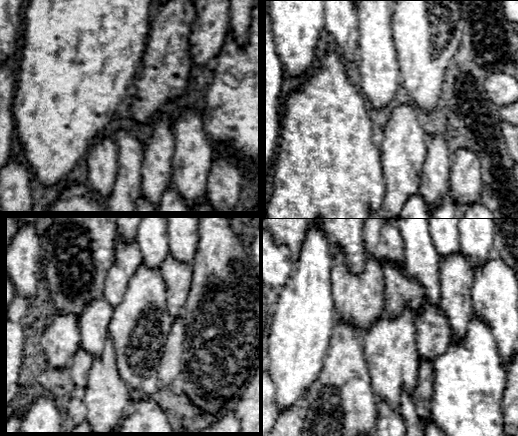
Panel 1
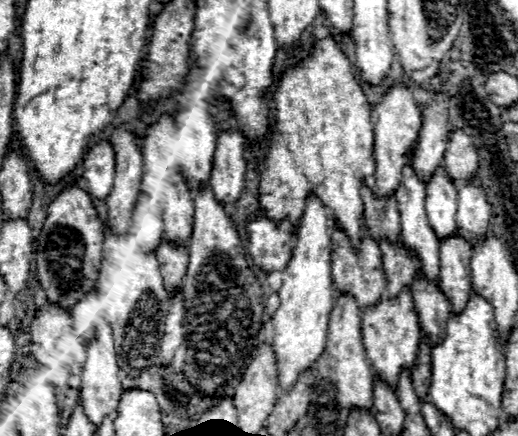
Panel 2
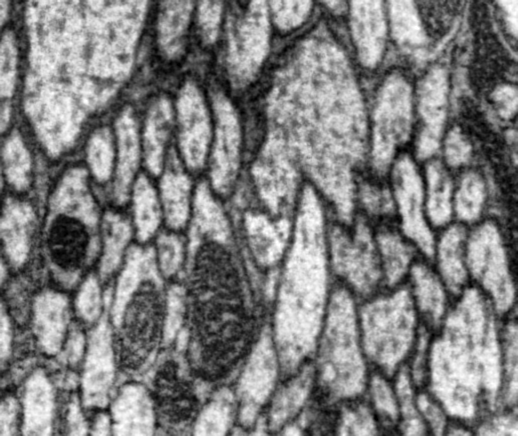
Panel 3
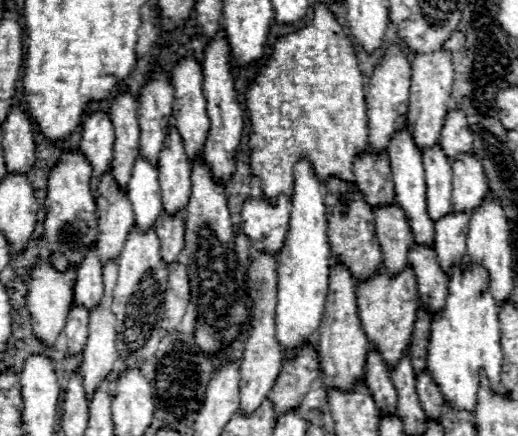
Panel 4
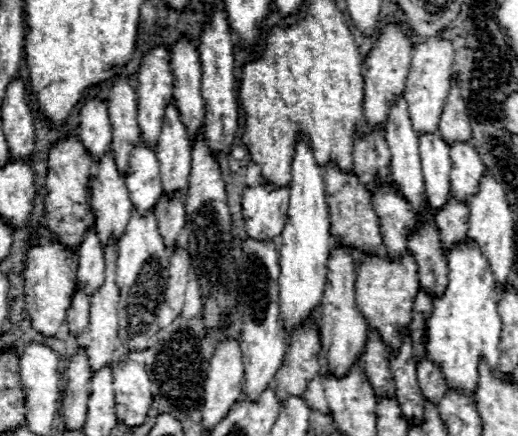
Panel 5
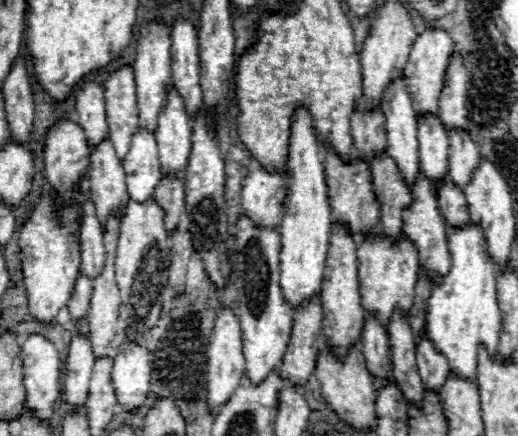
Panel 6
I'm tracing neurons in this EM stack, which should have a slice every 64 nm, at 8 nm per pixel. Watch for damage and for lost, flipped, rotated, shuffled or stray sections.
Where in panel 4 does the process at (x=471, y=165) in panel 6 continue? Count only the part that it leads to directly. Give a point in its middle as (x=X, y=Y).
(x=470, y=182)

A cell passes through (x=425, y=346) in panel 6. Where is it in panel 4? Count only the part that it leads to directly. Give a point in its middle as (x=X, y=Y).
(x=432, y=401)

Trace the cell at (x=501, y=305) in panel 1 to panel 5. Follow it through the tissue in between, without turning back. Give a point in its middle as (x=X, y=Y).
(x=491, y=223)

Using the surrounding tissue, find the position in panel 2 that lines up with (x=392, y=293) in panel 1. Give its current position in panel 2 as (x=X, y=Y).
(x=392, y=288)

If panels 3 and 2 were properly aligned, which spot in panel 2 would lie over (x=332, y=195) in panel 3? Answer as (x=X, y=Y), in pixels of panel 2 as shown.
(x=335, y=190)

